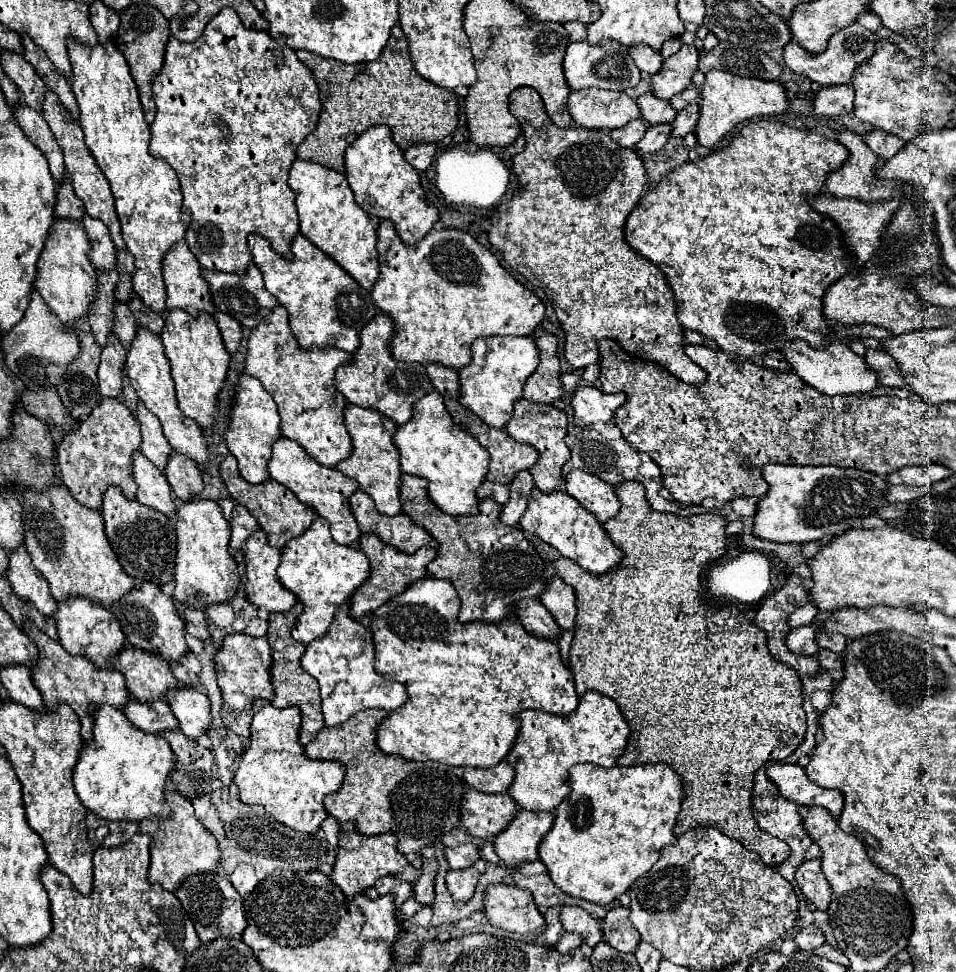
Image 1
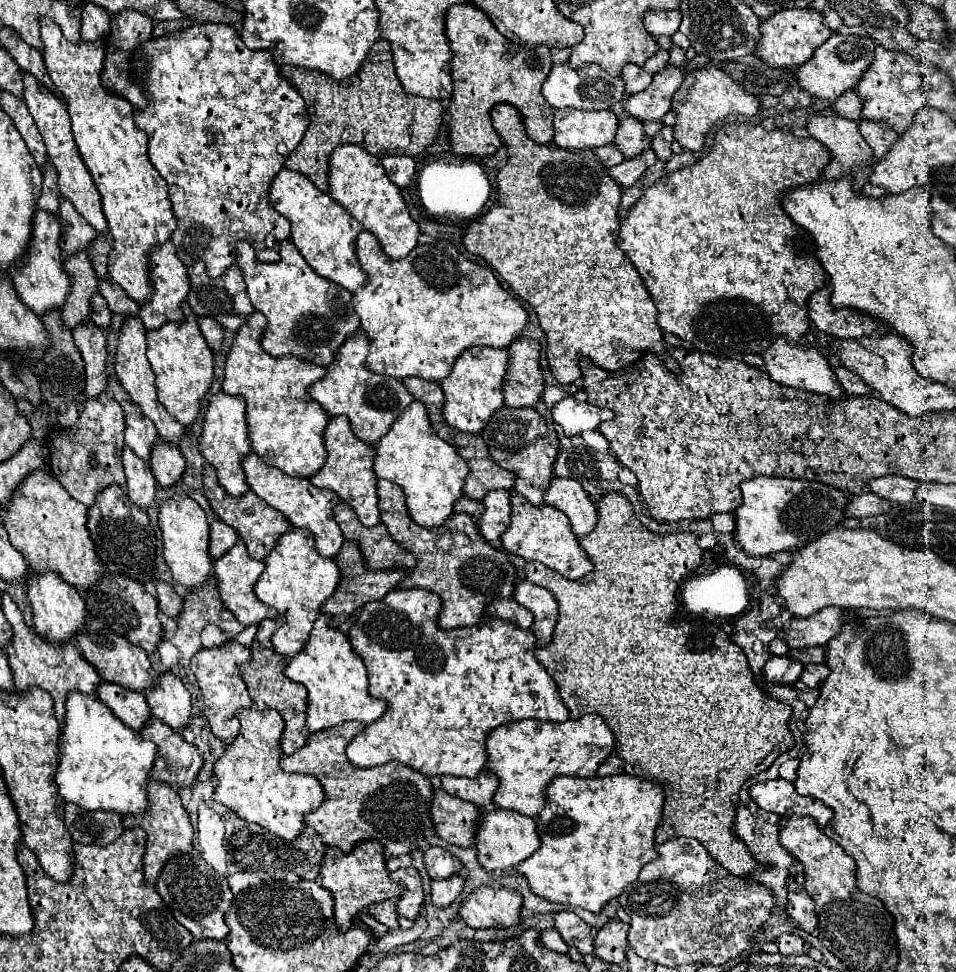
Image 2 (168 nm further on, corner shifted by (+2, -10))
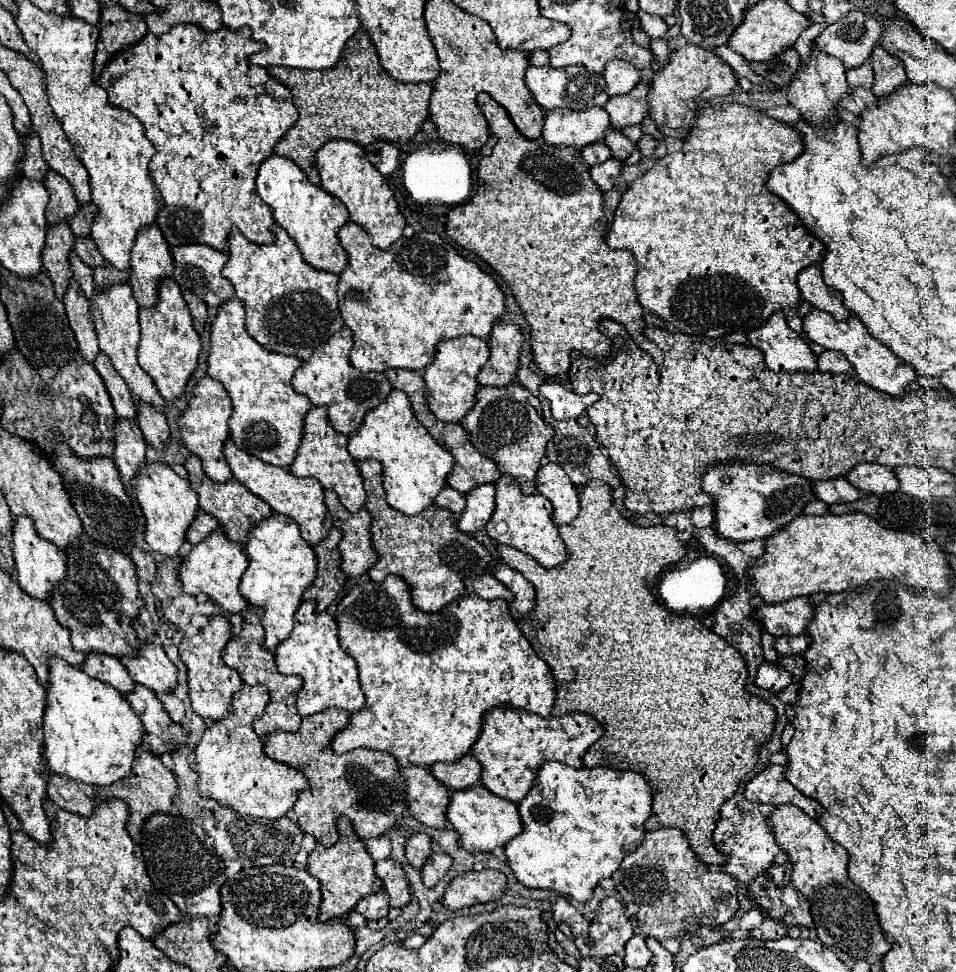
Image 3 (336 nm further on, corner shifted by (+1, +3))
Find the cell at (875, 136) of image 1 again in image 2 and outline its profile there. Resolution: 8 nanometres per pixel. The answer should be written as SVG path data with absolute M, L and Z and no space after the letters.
M862 121L860 133L862 133L864 141L870 145L870 149L874 151L876 161L886 157L890 147L894 147L894 143L898 141L898 135L888 125L874 123L874 121Z

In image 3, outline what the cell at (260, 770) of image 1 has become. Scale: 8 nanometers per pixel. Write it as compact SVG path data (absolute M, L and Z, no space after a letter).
M243 684L243 688L233 694L233 710L229 716L213 722L203 732L203 738L195 748L195 766L199 774L197 784L201 796L213 798L221 806L233 808L241 816L277 820L293 808L297 792L307 788L307 780L299 770L265 756L263 742L253 732L251 722L263 714L267 700L269 696L263 684Z

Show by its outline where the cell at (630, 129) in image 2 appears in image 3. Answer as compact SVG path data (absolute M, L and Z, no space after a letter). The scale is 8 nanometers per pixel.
M619 130L619 132L607 132L605 144L607 144L607 148L611 150L611 158L615 158L615 160L625 160L625 158L629 158L629 156L633 154L633 150L635 150L635 142L631 142L629 138L625 138L625 136L621 134L621 130Z

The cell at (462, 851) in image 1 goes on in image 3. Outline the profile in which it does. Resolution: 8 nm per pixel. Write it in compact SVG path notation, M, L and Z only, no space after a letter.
M425 832L413 834L405 842L405 858L413 868L421 868L431 854L431 838Z

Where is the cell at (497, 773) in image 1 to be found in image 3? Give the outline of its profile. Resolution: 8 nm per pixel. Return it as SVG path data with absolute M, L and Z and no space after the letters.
M465 754L459 762L437 762L429 766L429 772L447 788L459 790L469 788L481 780L481 764L471 756Z

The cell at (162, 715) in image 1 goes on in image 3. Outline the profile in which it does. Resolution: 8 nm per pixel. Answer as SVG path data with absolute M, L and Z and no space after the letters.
M91 652L91 654L87 654L85 662L81 664L81 670L85 674L89 674L91 678L99 678L101 682L111 684L123 696L129 694L131 688L135 686L129 672L123 668L123 664L115 656L103 656L99 652Z

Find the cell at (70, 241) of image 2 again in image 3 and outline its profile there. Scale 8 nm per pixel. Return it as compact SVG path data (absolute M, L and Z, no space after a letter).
M49 170L43 186L49 192L49 202L47 202L47 210L45 210L45 218L49 224L55 224L63 218L71 218L71 216L75 216L75 212L79 212L81 206L75 200L75 194L71 192L71 186L67 184L67 180L63 176Z

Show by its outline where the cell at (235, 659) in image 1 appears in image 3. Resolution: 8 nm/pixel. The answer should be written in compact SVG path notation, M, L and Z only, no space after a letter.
M223 614L211 616L209 624L199 630L193 638L183 638L179 644L179 656L187 666L187 684L189 684L189 700L195 714L205 720L219 720L229 716L231 712L231 696L235 690L243 686L243 680L233 668L223 666L221 652L231 638L231 626Z

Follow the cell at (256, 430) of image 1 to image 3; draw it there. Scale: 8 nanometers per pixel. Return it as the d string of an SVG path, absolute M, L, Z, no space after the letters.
M205 376L193 386L187 408L181 412L181 416L177 420L183 446L201 458L203 472L213 482L227 482L231 478L231 470L227 468L227 462L223 460L223 442L227 440L229 416L231 416L231 400L229 400L225 388L211 376Z

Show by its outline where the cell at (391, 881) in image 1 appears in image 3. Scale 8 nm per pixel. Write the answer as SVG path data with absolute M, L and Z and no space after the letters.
M379 892L375 896L367 896L363 898L357 908L355 908L359 914L363 914L367 920L379 920L383 916L387 916L389 912L389 900L387 900L387 894L385 892Z

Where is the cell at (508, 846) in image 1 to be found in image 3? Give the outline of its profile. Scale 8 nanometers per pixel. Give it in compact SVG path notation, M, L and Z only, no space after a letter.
M475 784L465 790L451 792L449 804L447 804L447 820L453 824L453 828L459 834L459 844L467 852L491 852L495 848L503 848L513 836L517 836L523 830L517 804L503 800L495 796L493 792L487 792L481 784Z

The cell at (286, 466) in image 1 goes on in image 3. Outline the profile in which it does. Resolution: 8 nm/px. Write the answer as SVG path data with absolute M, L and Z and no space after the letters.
M225 442L223 444L223 456L231 468L231 474L235 480L239 480L249 492L259 496L263 502L271 506L273 512L293 518L299 524L301 536L307 544L315 546L327 532L331 530L331 514L327 512L327 506L323 504L323 486L315 478L295 478L287 472L287 468L275 468L271 464L263 464L259 458L235 448L235 444Z

